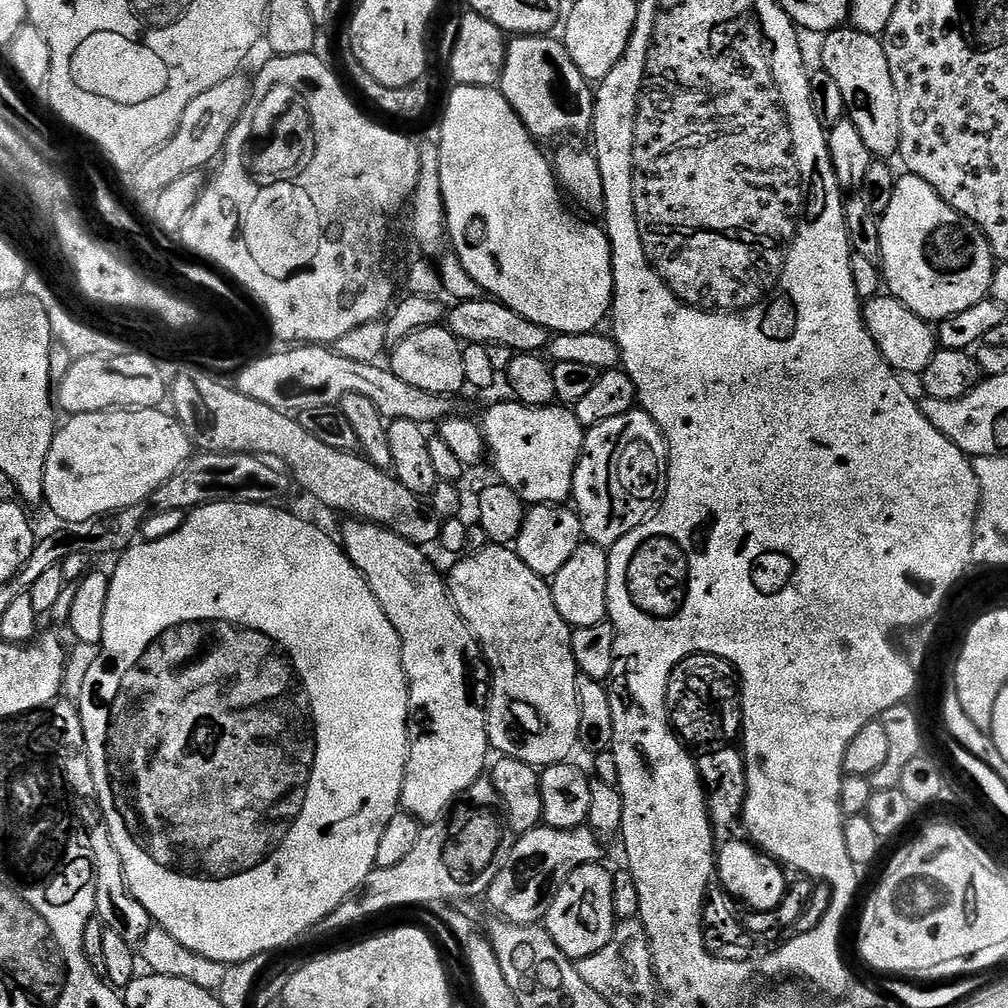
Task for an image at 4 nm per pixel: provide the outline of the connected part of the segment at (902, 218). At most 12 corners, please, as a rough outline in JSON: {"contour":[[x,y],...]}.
{"contour":[[930,182],[879,217],[883,283],[923,320],[989,299],[998,263]]}

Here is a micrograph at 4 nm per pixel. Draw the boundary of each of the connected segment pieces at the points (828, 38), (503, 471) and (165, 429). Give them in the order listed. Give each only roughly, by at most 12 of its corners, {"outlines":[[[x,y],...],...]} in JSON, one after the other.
{"outlines":[[[845,26],[819,63],[873,157],[900,150],[883,39]],[[496,404],[482,435],[499,483],[563,505],[585,427],[568,406]],[[175,415],[71,417],[46,458],[64,524],[134,508],[194,455]]]}

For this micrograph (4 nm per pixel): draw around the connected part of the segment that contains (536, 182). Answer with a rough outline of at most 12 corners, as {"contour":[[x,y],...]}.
{"contour":[[499,87],[440,120],[445,229],[484,294],[549,333],[612,310],[571,216]]}

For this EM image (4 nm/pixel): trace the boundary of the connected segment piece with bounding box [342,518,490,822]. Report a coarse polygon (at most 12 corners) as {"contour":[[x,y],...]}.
{"contour":[[359,518],[342,547],[398,630],[400,803],[436,822],[485,775],[477,640],[427,551]]}

